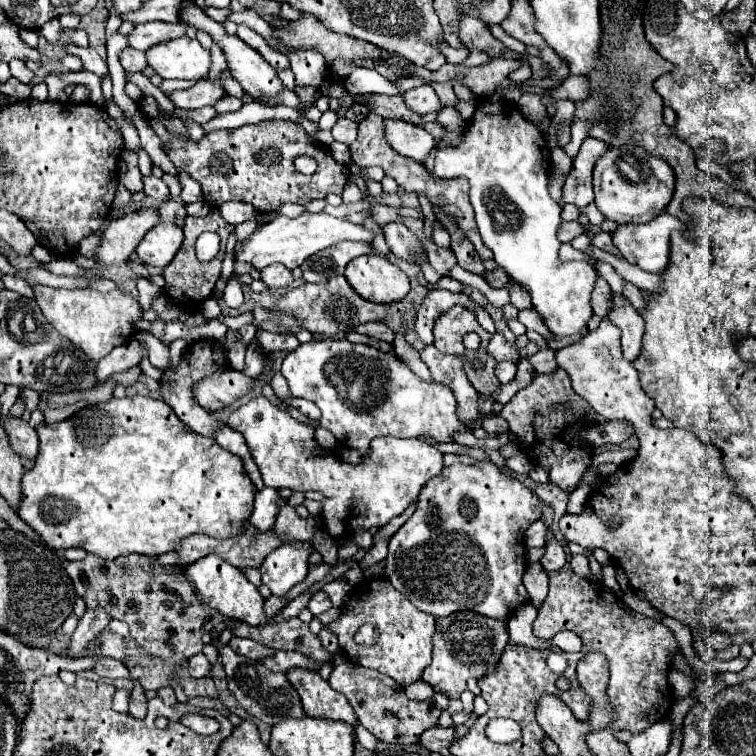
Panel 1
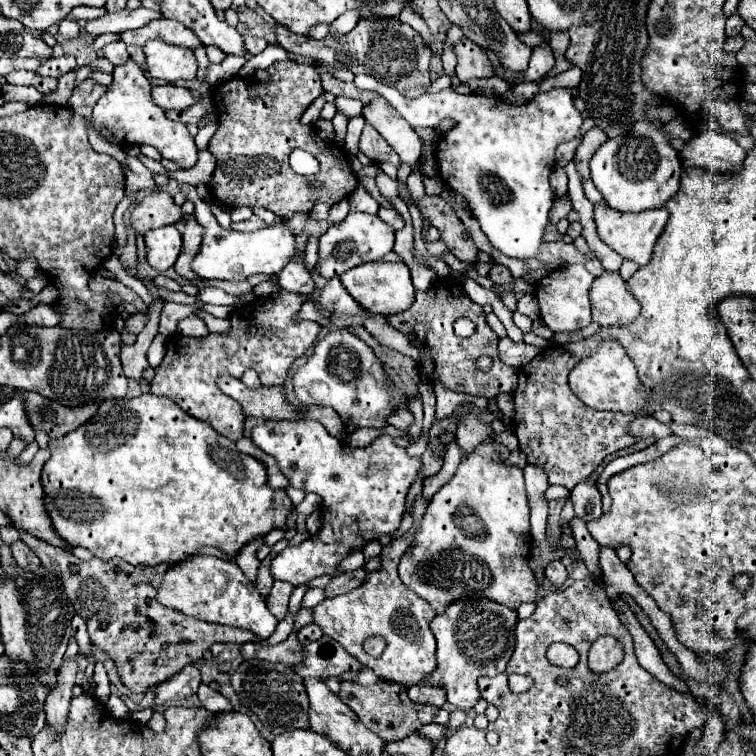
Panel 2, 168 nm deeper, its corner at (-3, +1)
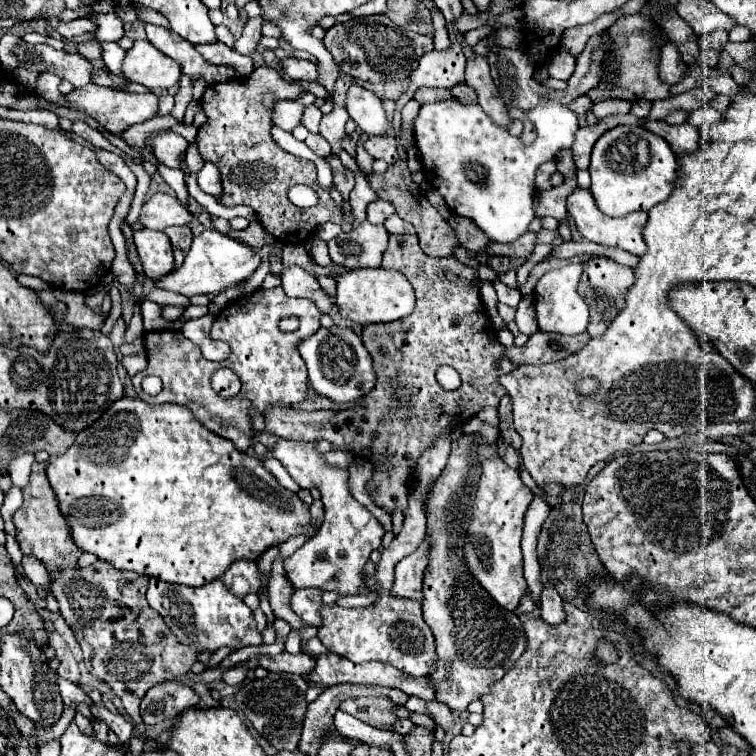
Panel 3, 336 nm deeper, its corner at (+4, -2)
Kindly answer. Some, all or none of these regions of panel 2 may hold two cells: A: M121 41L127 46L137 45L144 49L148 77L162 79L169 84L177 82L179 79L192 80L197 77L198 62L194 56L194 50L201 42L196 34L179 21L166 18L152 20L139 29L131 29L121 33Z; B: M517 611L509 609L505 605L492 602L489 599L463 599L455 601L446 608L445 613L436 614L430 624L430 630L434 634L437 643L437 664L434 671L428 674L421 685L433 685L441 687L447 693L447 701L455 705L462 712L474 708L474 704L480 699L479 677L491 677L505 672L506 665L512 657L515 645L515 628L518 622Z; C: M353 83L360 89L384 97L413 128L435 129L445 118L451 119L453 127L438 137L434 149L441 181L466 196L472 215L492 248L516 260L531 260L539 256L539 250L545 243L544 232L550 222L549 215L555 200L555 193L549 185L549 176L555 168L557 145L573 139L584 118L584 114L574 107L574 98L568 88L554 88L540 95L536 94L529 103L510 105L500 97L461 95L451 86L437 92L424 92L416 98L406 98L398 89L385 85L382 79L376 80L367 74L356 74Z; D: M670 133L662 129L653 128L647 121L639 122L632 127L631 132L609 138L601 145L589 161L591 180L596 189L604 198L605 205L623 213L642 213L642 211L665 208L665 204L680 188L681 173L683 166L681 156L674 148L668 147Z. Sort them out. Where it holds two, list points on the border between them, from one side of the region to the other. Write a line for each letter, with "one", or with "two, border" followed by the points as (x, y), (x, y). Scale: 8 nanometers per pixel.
A: two, border (143, 47), (150, 39), (159, 39), (189, 47), (193, 50)
B: one
C: one
D: one

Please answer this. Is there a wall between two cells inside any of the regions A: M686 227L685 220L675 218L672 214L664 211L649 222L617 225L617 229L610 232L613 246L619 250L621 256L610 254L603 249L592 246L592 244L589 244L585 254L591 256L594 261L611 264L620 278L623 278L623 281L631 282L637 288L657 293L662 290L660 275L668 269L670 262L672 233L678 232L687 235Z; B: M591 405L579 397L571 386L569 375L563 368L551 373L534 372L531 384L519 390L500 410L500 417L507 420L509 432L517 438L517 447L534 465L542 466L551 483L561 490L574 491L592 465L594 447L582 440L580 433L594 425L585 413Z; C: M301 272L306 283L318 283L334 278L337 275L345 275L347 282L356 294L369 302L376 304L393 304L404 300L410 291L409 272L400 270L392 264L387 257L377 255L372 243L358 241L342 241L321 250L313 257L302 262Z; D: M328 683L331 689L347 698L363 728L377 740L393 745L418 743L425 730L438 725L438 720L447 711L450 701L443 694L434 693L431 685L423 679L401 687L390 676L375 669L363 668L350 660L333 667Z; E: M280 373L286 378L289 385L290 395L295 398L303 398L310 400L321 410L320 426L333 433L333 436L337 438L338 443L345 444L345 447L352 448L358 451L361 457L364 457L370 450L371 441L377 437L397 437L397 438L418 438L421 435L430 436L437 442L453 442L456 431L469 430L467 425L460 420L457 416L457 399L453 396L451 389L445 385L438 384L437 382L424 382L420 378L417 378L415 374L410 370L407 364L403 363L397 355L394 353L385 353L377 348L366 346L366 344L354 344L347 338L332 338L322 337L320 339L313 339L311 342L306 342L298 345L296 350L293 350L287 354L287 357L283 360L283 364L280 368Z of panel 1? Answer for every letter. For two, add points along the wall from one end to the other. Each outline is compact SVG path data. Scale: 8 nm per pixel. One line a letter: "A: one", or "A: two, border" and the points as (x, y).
A: two, border (621, 257), (642, 269), (660, 274)
B: one
C: two, border (376, 254), (363, 254), (355, 257), (345, 266), (344, 274)
D: two, border (404, 687), (404, 693), (415, 700), (428, 698), (434, 693)
E: one

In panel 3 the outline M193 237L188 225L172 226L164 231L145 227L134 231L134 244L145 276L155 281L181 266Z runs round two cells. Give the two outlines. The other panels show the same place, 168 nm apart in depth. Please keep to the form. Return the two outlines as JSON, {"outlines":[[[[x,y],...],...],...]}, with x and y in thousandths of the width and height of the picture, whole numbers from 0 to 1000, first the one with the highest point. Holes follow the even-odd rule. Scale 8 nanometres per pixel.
{"outlines":[[[[249,298],[218,302],[217,310],[224,313],[230,335],[230,354],[242,349],[255,319],[255,308]]],[[[190,300],[177,306],[176,315],[194,368],[205,372],[230,357],[228,324],[217,306]]]]}

